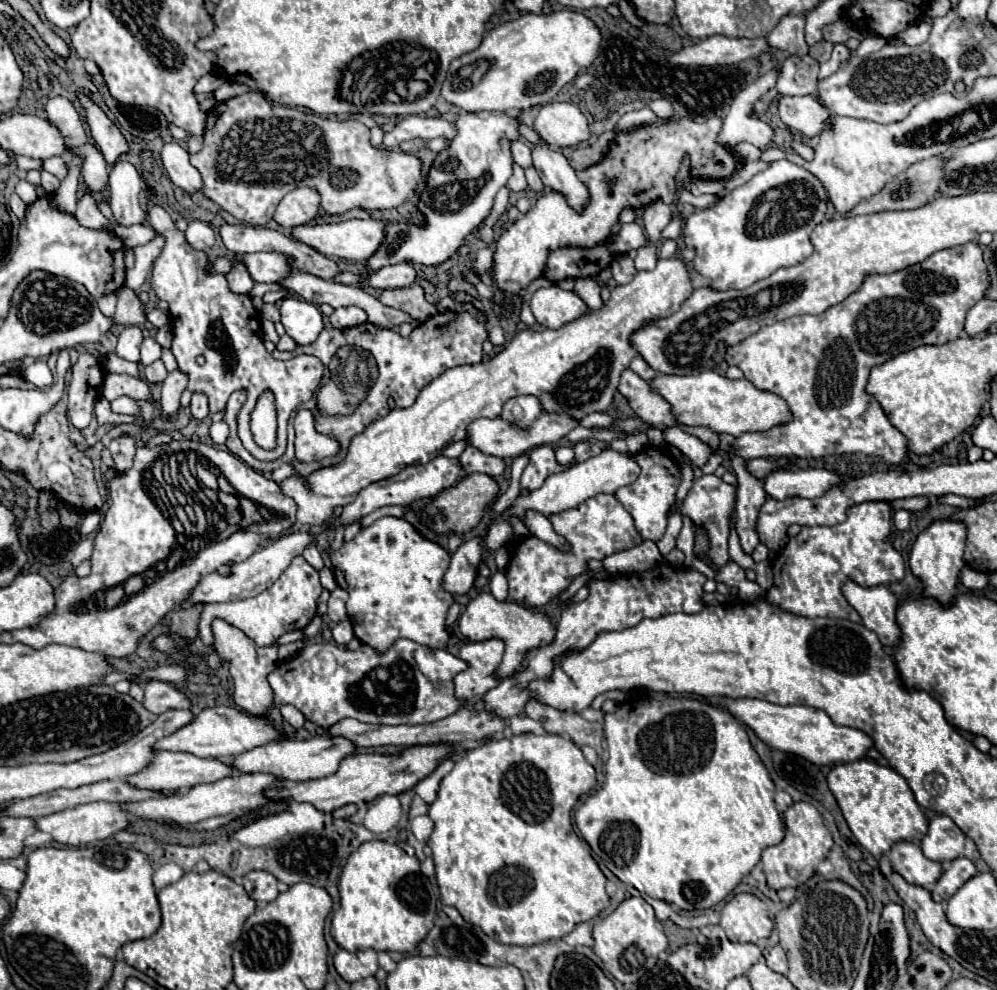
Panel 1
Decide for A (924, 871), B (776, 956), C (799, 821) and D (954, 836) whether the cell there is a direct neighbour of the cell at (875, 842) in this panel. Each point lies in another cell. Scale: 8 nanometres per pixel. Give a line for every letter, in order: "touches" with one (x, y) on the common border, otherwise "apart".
A: touches (902, 839)
B: apart
C: apart
D: touches (927, 825)

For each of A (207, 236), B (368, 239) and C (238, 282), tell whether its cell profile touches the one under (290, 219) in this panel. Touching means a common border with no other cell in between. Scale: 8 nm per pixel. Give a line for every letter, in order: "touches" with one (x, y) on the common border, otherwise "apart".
A: apart
B: touches (302, 224)
C: apart

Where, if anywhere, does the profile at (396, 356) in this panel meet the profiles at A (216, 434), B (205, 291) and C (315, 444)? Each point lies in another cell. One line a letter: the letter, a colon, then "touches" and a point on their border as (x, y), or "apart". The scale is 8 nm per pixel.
A: touches (228, 431)
B: touches (238, 435)
C: touches (317, 432)

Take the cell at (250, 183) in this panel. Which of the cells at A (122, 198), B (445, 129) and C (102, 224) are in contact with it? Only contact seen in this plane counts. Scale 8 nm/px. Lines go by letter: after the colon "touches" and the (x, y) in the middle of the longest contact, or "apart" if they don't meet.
A: apart
B: touches (389, 149)
C: apart

